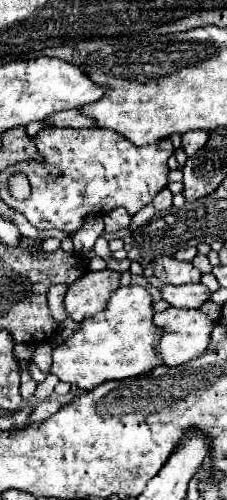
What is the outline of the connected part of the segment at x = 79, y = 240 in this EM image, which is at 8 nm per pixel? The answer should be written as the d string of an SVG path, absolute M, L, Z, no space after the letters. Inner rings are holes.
M103 216L102 218L99 217L94 222L87 221L85 219L82 228L77 233L75 233L75 235L73 235L75 252L85 255L93 249L97 238L104 231Z

